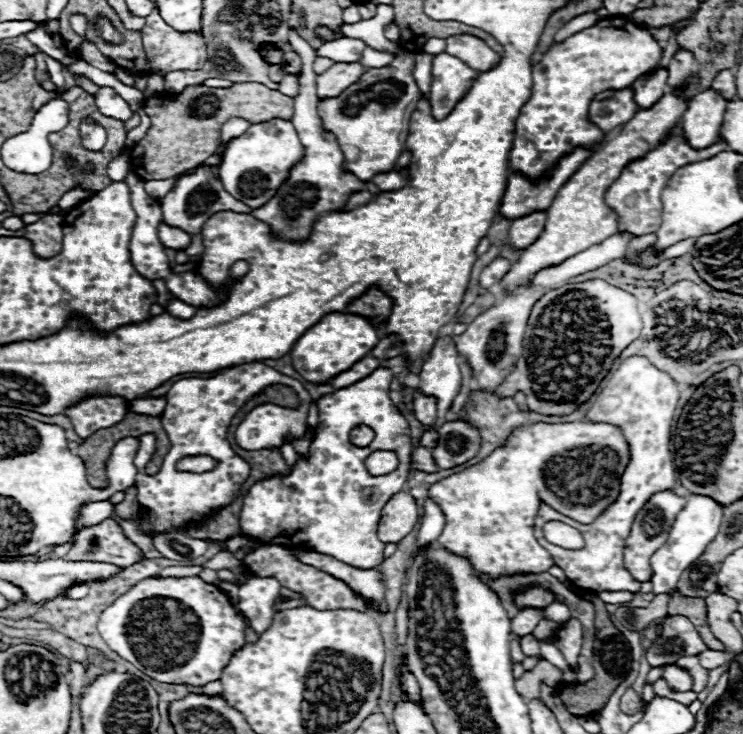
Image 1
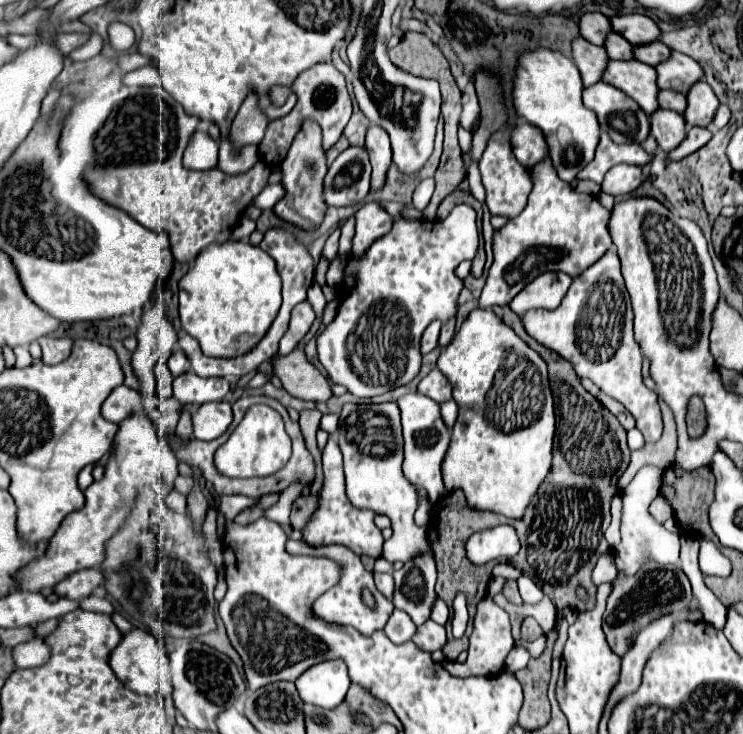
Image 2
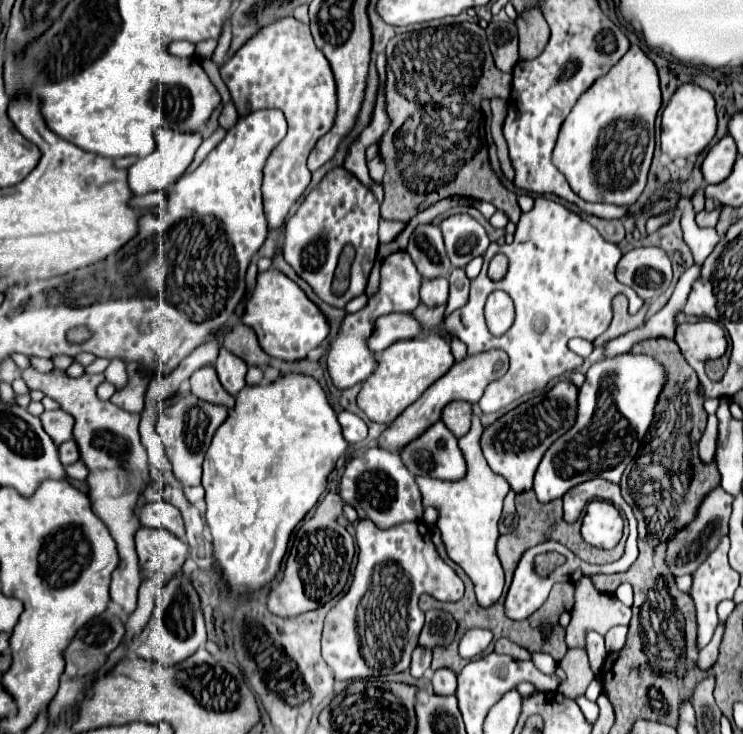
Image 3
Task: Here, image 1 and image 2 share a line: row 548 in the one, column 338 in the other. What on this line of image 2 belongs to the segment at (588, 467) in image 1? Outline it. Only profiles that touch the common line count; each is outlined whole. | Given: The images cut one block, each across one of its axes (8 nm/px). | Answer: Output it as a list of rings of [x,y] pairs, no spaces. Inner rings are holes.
[[[334,438],[328,440],[322,452],[324,466],[324,488],[320,492],[320,508],[304,528],[304,540],[308,542],[336,542],[336,544],[384,544],[380,530],[374,526],[374,512],[354,508],[344,492],[342,456]]]

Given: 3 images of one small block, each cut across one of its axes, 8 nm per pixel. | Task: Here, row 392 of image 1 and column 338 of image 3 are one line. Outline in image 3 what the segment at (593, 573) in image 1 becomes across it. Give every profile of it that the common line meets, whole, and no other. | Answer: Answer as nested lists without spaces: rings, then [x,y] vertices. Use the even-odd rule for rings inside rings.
[[[360,520],[356,526],[358,564],[348,592],[326,614],[322,632],[322,656],[334,670],[336,680],[356,680],[382,674],[404,672],[410,666],[410,654],[418,644],[420,628],[424,626],[424,612],[418,608],[420,594],[430,594],[442,602],[456,602],[464,596],[464,584],[458,574],[438,556],[430,534],[420,534],[416,522],[404,522],[388,530],[376,528],[370,520]]]

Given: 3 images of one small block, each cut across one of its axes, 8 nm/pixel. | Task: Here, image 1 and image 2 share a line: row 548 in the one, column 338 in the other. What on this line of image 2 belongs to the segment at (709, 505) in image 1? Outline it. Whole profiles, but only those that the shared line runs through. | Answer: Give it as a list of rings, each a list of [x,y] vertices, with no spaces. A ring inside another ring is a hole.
[[[326,660],[302,672],[294,684],[304,702],[322,708],[336,708],[348,692],[350,678],[342,660]]]

